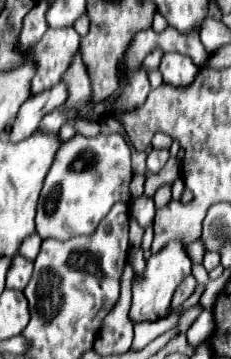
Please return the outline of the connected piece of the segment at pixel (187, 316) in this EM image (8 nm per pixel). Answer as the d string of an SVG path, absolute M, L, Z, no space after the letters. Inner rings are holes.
M195 304L195 306L191 306L191 308L189 308L181 318L179 318L179 324L177 324L177 326L179 326L181 334L187 332L187 328L191 326L191 322L193 322L201 312L203 312L203 306L201 306L201 304Z

